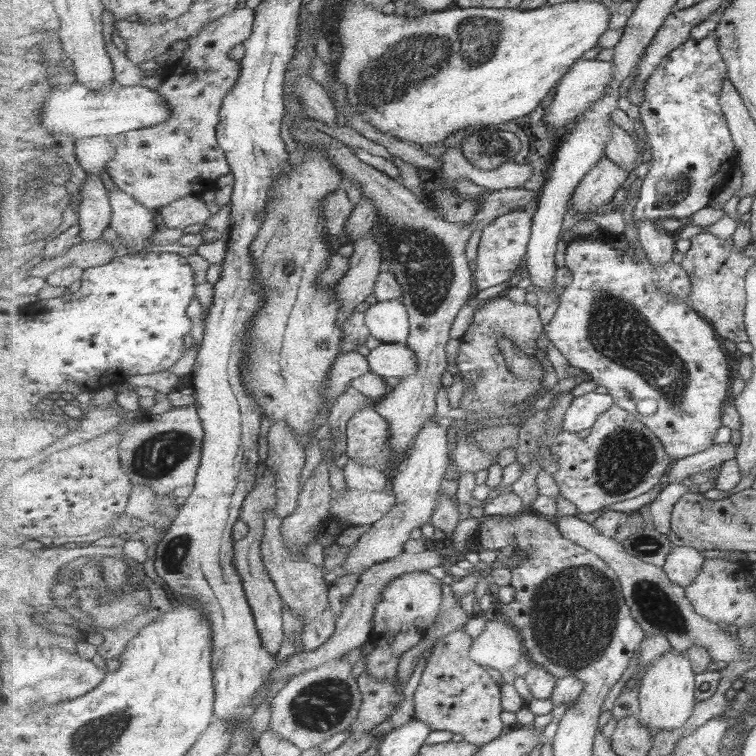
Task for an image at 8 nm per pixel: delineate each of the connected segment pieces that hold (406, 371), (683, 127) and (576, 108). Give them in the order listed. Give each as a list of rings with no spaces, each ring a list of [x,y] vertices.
[[[381,342],[368,354],[370,371],[382,377],[405,378],[419,371],[420,363],[408,344]]]
[[[717,35],[701,40],[689,39],[673,50],[647,80],[645,101],[639,108],[640,119],[645,127],[645,141],[652,148],[652,162],[642,189],[638,193],[638,204],[633,215],[637,226],[643,219],[681,218],[687,219],[709,207],[713,198],[727,186],[739,168],[737,148],[732,130],[721,106],[721,90],[728,77],[728,64],[720,50]]]
[[[593,59],[577,62],[573,69],[557,84],[555,96],[548,107],[549,110],[544,112],[543,120],[545,120],[549,131],[553,133],[559,128],[568,129],[581,114],[585,114],[591,106],[595,106],[607,94],[611,82],[615,80],[616,69],[616,64],[611,61]]]

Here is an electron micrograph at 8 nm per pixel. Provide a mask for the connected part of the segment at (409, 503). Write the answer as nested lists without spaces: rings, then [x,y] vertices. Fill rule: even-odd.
[[[429,418],[424,429],[419,433],[414,443],[413,452],[399,462],[394,473],[390,474],[390,492],[396,495],[393,510],[385,514],[372,524],[368,532],[348,552],[344,568],[348,574],[363,573],[369,570],[372,565],[388,561],[404,553],[405,542],[408,542],[413,530],[431,522],[433,511],[437,507],[437,497],[440,494],[445,477],[449,468],[450,451],[448,438],[450,428],[444,428],[435,422],[435,418]]]

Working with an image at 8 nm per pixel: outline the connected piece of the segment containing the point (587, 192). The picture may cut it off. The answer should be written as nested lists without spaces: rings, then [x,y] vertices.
[[[603,157],[575,189],[571,206],[576,212],[589,213],[591,210],[608,205],[629,176],[631,176],[629,171],[625,171],[609,157]]]

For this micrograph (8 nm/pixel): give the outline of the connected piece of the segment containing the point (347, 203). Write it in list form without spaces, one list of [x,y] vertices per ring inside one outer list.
[[[339,188],[335,192],[331,192],[330,196],[322,203],[325,213],[325,227],[329,234],[341,234],[345,231],[349,217],[352,216],[355,204],[351,202],[351,198],[347,196],[347,188]]]

